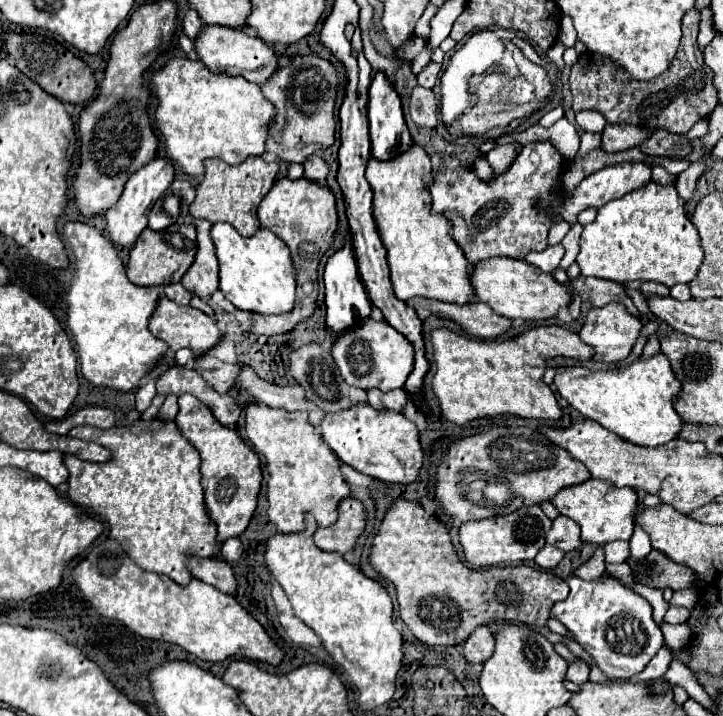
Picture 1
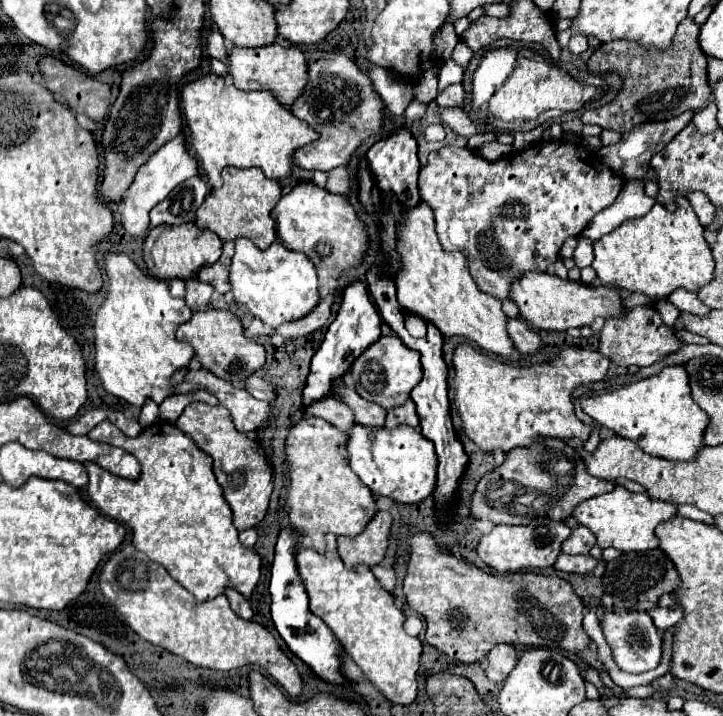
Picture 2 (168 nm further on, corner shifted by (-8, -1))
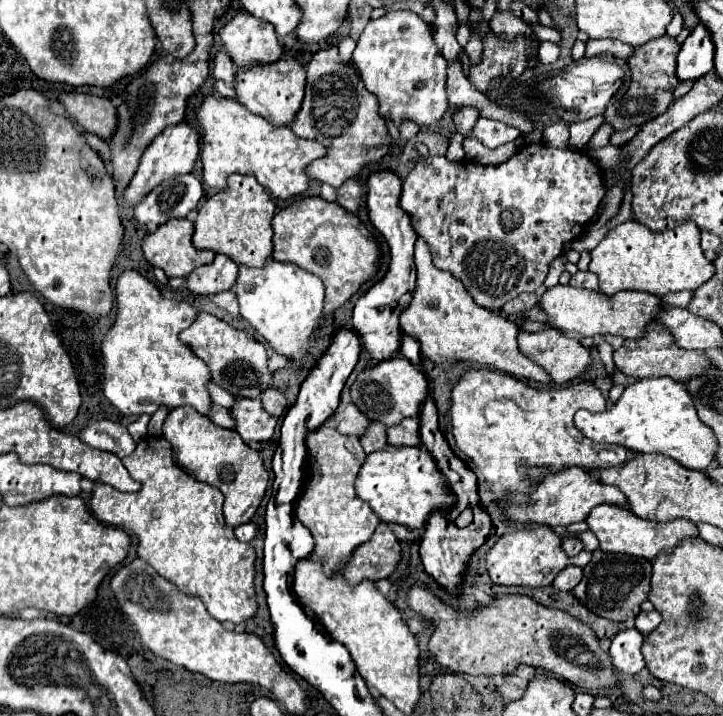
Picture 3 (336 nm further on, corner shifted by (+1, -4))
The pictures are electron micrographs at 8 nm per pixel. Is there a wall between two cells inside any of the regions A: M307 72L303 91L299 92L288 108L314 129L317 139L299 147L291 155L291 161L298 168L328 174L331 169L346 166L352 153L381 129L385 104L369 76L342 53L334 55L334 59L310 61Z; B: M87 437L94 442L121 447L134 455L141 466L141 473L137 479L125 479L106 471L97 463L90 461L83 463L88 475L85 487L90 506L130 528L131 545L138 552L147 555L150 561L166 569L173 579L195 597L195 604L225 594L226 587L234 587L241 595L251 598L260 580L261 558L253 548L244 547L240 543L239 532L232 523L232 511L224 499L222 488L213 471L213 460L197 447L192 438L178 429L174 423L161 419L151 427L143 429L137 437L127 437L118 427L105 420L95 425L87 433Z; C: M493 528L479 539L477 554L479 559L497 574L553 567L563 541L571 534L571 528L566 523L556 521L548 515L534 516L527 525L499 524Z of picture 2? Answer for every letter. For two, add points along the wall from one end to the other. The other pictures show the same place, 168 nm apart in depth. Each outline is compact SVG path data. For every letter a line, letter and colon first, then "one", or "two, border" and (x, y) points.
A: one
B: one
C: one

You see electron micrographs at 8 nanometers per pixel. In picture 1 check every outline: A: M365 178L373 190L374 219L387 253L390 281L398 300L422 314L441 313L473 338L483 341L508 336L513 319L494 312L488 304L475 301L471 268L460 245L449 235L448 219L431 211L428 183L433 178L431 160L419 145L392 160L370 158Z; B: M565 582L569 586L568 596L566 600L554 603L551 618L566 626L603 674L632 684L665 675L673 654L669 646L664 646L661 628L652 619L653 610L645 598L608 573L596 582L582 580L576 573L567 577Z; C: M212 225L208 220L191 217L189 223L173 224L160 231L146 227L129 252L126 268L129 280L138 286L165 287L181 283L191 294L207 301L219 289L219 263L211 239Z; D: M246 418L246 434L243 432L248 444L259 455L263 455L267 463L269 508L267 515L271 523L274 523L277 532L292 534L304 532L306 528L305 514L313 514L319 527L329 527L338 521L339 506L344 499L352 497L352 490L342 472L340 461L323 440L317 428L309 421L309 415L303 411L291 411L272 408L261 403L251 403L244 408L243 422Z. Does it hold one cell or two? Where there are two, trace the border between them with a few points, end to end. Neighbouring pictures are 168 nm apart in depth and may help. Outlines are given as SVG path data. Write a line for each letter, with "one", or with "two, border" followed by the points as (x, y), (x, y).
A: two, border (474, 301), (457, 304), (428, 298), (412, 298), (407, 302)
B: two, border (663, 644), (639, 673), (625, 679)
C: two, border (190, 222), (196, 231), (197, 248), (193, 261), (181, 277), (181, 282)
D: one

